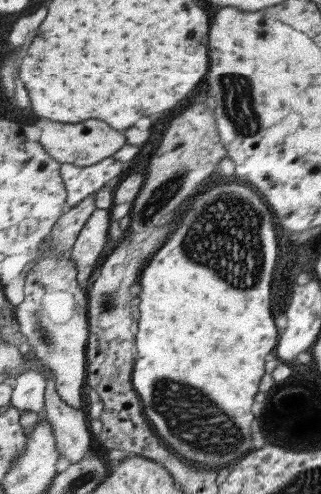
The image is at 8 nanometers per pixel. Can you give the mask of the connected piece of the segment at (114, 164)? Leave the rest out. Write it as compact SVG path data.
M113 156L90 165L77 167L73 164L61 164L60 174L65 184L66 201L69 209L81 204L92 193L96 193L108 181L118 177L126 169L124 162L117 161Z

